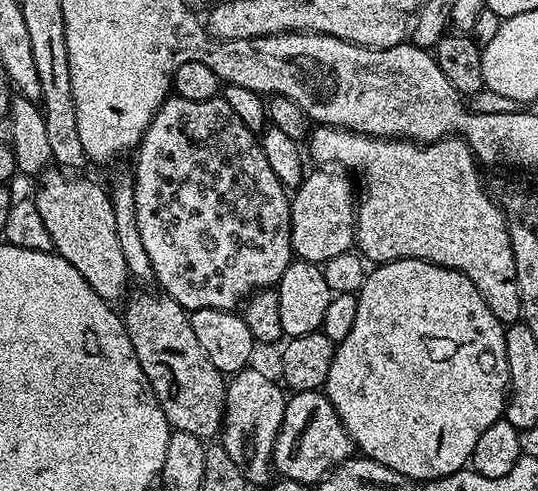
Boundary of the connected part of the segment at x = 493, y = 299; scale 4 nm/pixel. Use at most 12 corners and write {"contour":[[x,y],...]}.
{"contour":[[323,125],[308,153],[362,176],[356,249],[472,279],[521,322],[506,217],[463,138]]}

